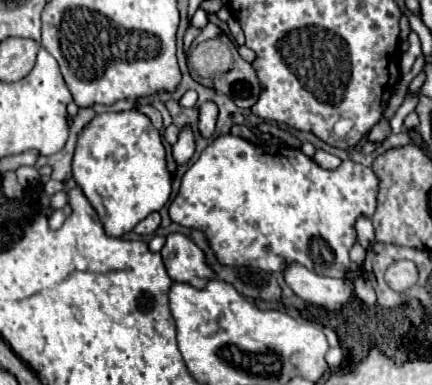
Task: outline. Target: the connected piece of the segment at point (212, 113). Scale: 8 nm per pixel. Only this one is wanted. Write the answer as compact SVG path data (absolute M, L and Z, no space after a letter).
M206 101L198 105L198 131L202 137L210 139L214 135L216 119L218 119L218 105L214 101Z

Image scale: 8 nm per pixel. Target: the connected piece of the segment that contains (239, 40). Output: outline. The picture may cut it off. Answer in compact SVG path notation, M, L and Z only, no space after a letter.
M231 17L228 21L228 28L235 43L239 46L245 44L245 36L240 26L240 23L235 17Z

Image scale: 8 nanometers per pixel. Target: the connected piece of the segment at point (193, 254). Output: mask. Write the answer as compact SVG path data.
M172 233L166 237L162 257L168 275L178 283L192 283L192 287L204 287L208 279L216 279L216 273L206 263L204 251L198 249L198 245L182 233Z

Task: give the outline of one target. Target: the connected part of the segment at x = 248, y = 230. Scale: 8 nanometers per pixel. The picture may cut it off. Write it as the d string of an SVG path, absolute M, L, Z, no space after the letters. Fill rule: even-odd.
M220 135L186 171L184 187L180 185L176 199L170 203L170 219L182 227L200 229L224 265L250 265L272 273L284 271L288 263L296 261L318 275L344 277L350 269L348 251L356 243L354 223L360 215L372 217L376 193L378 177L360 163L344 161L336 171L326 171L300 149L260 147L242 137Z

